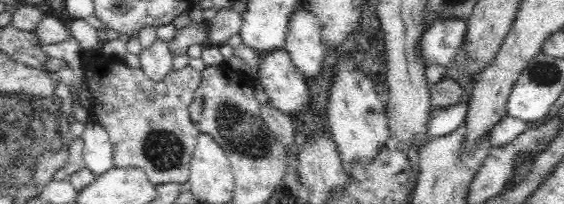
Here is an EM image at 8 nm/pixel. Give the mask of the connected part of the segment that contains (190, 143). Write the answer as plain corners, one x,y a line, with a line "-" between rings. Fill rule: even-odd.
83,55
81,61
85,83
93,95
93,106
89,119
100,125
108,134
112,149
114,168
140,168
147,175
148,182
156,187
161,184
188,182
190,162
200,133
191,123
188,105
200,85
200,72
190,66
170,70
162,79
152,81
140,68
128,66
124,61
110,61
102,57
-
110,67
111,72
104,73

